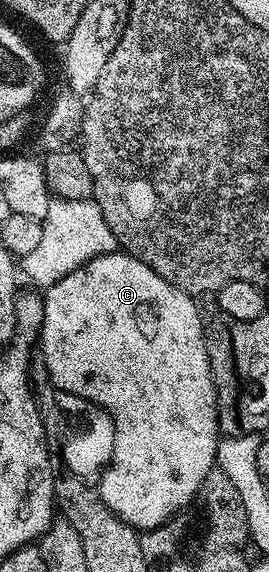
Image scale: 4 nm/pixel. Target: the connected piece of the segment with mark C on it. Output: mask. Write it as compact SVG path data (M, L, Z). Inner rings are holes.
M122 250L97 256L96 259L89 260L84 266L72 270L70 274L58 280L57 292L58 297L54 300L54 308L52 304L52 307L44 314L41 330L44 344L46 340L44 356L50 367L50 383L59 393L95 394L94 392L106 392L100 397L100 403L105 415L116 426L115 449L112 455L112 466L105 468L97 481L98 494L108 506L108 510L115 512L125 524L130 524L139 530L159 528L161 524L173 518L176 513L194 503L194 496L200 490L204 478L216 468L217 448L220 441L218 399L206 353L204 316L198 313L198 308L194 305L197 304L195 297L188 295L184 290L176 290L176 286L164 282L164 278L160 278L160 274L156 274L156 270L144 266L144 262L140 262L135 256Z

